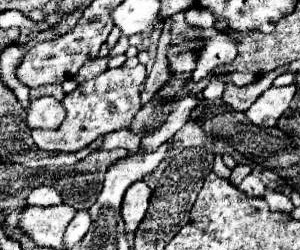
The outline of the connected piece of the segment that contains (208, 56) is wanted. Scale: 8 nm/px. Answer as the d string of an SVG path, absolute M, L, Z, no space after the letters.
M206 29L202 41L206 45L196 53L198 65L192 75L194 83L202 77L208 77L216 67L228 65L236 59L236 45L230 41L230 37L226 33L218 33L216 29Z

